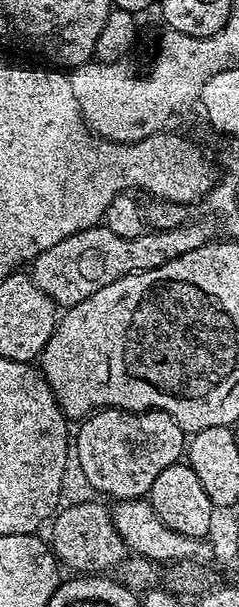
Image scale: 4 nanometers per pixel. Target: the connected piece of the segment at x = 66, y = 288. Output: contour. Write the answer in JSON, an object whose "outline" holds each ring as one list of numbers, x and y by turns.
{"outline":[[194,222,191,226,176,224,168,230,153,233,143,232,125,239,110,231,105,224,76,232,33,259,32,277,36,288,59,307,69,308,88,300,92,292,100,292,100,288,108,288,108,284,124,276,155,270,188,252,196,252,196,248,205,246,215,237,213,228,202,222]]}

